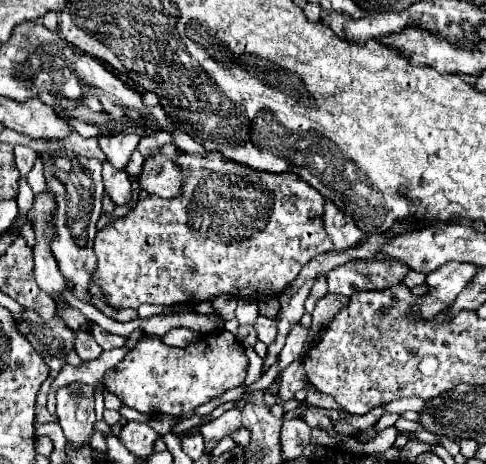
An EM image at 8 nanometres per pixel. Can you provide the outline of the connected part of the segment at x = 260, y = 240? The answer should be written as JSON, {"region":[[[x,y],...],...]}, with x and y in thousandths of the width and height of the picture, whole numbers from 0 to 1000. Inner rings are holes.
{"region":[[[372,323],[358,345],[377,373],[377,405],[362,427],[305,422],[247,474],[206,496],[193,517],[202,552],[189,608],[206,616],[218,655],[235,668],[288,655],[407,655],[453,634],[543,647],[576,634],[613,586],[654,547],[683,539],[667,500],[667,422],[605,375],[560,375],[510,362],[449,328],[391,332]],[[416,390],[416,414],[403,403]]]}

